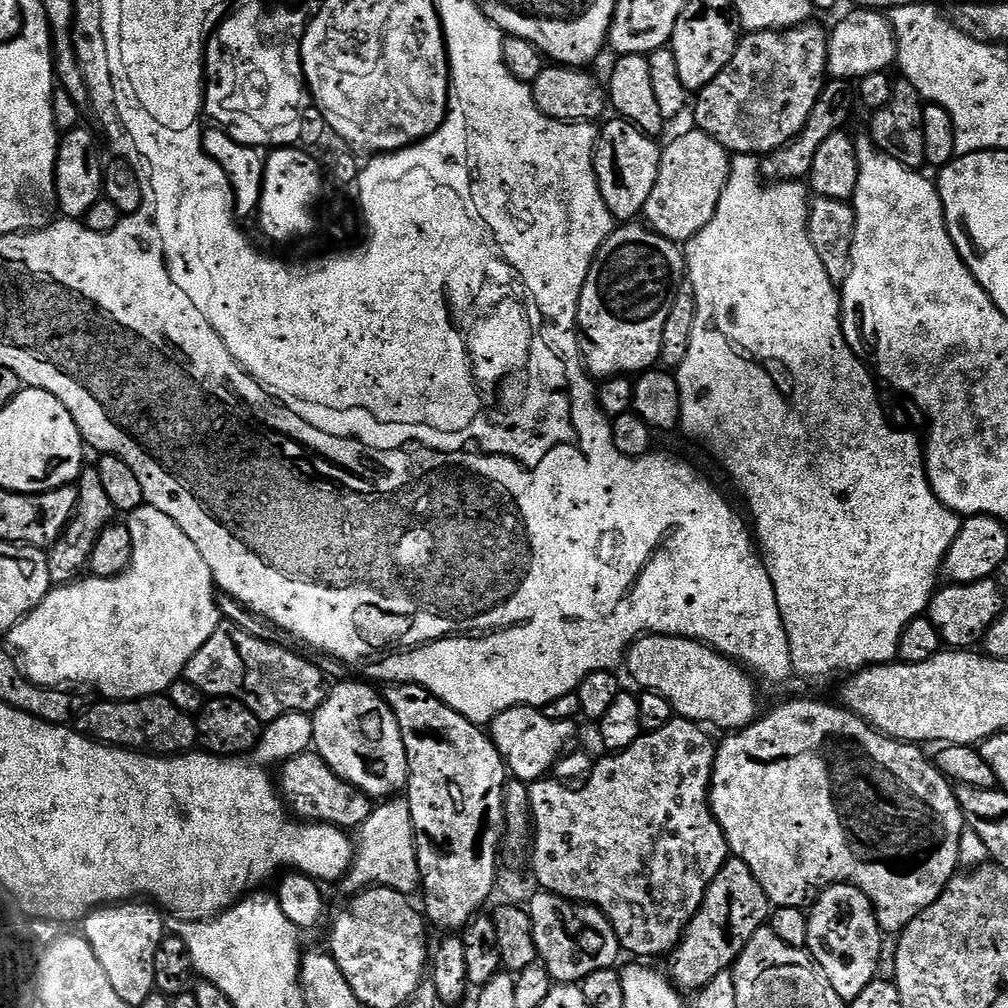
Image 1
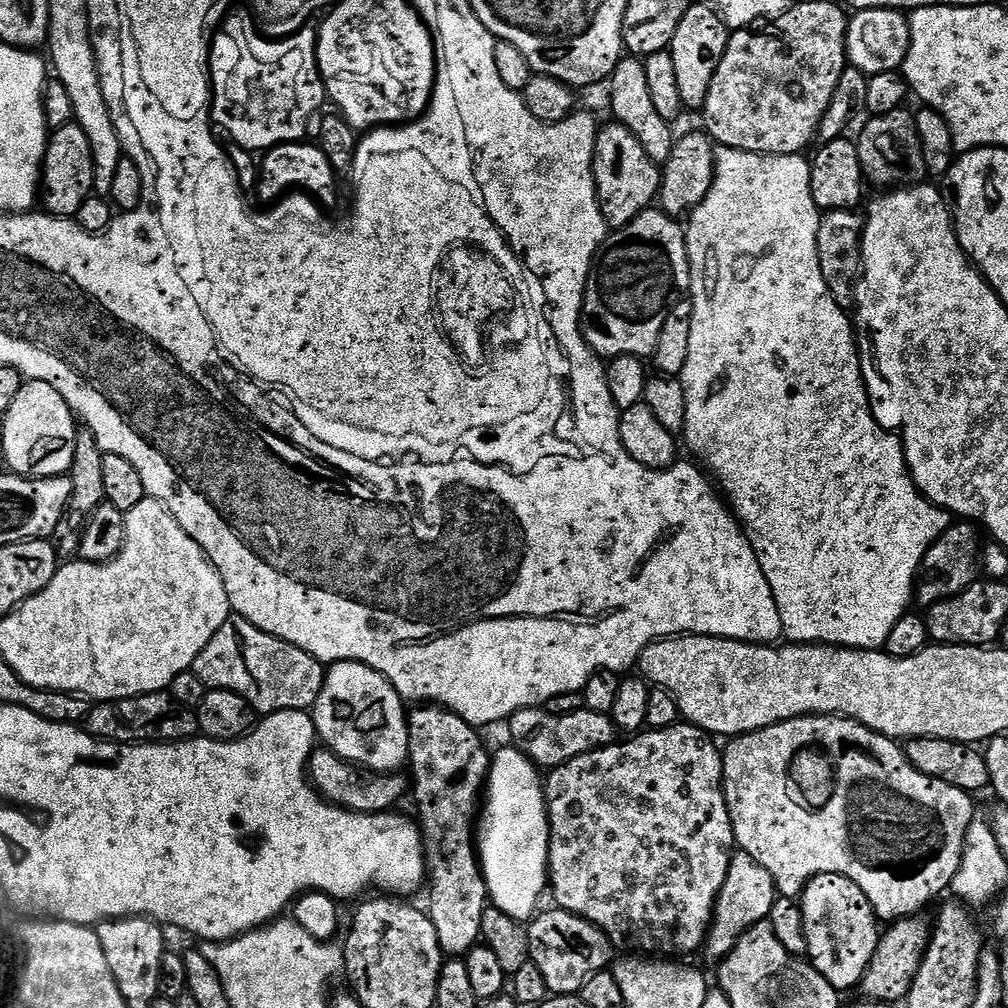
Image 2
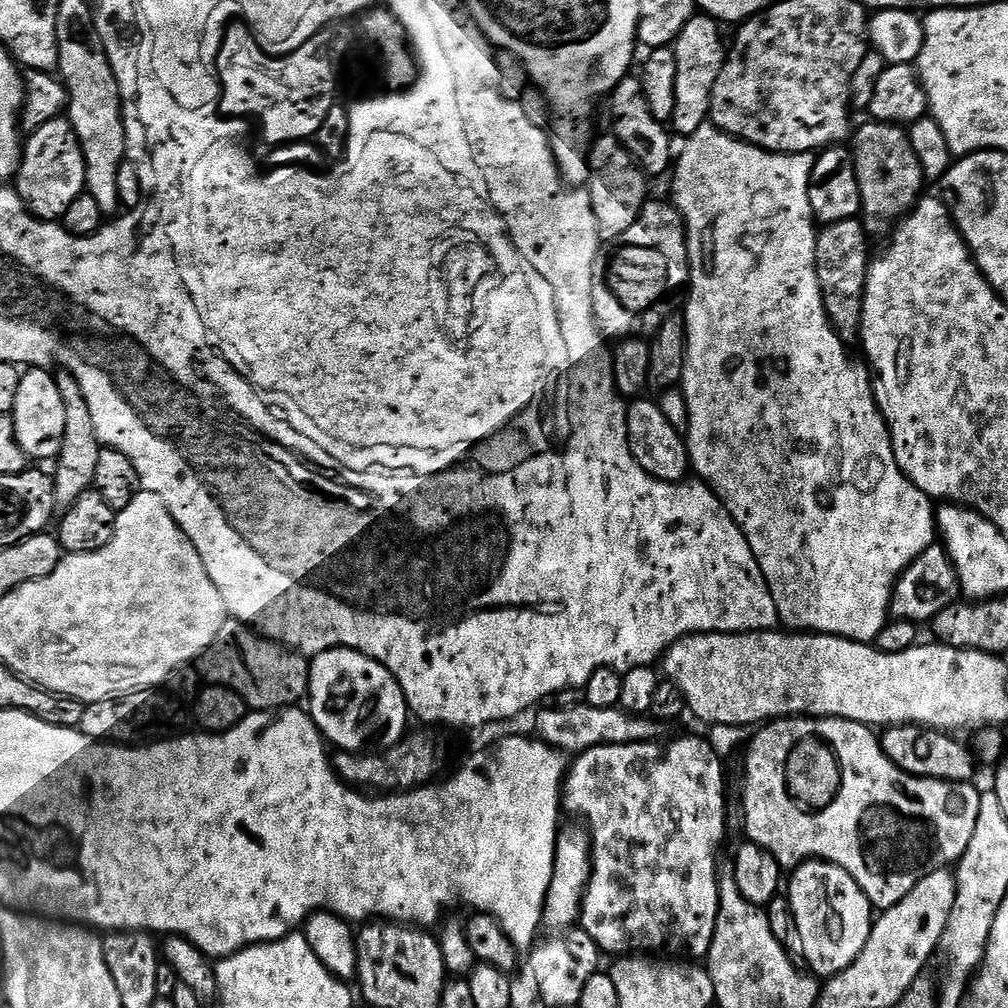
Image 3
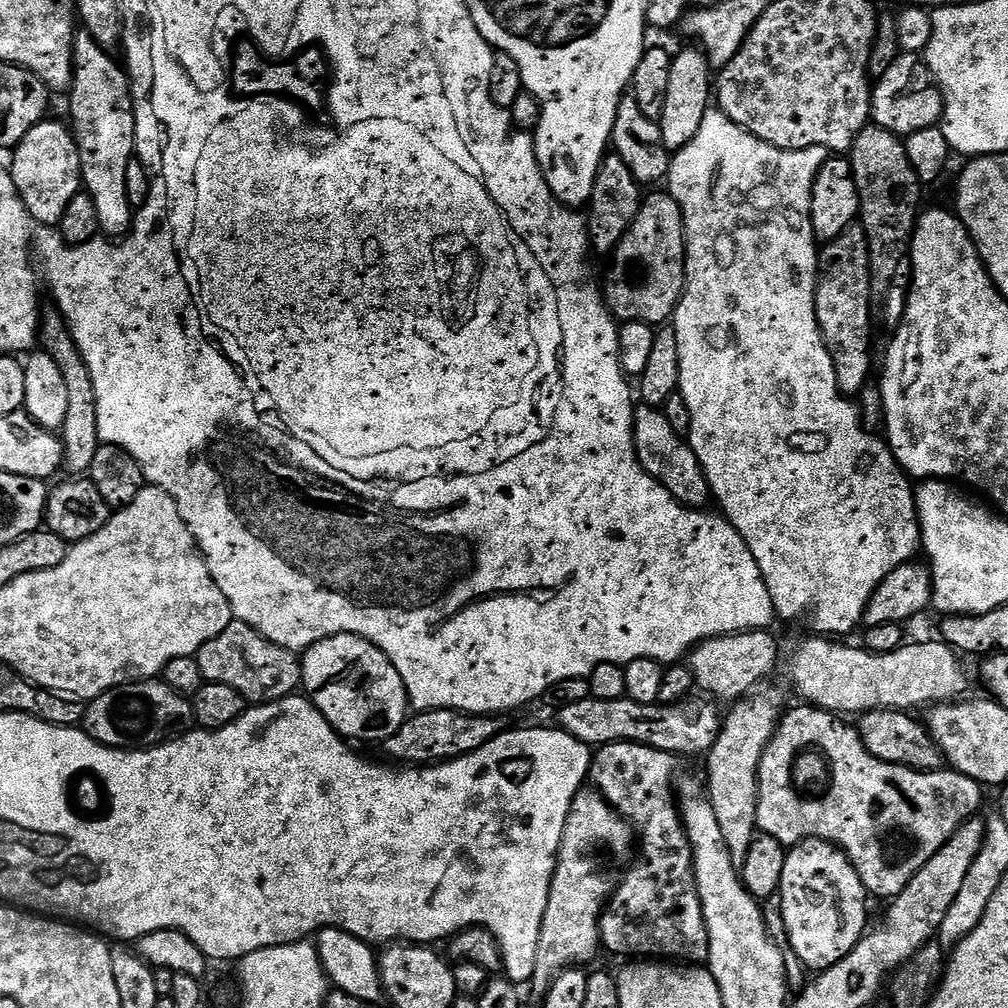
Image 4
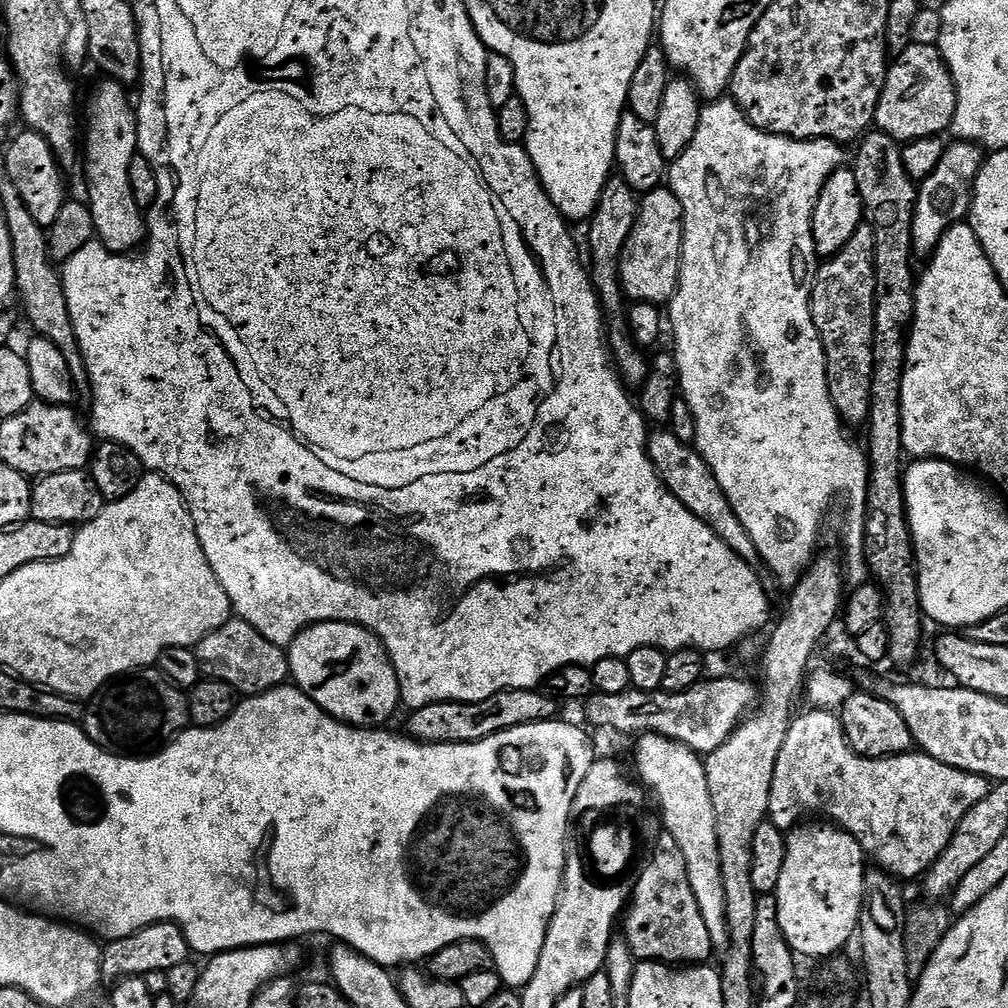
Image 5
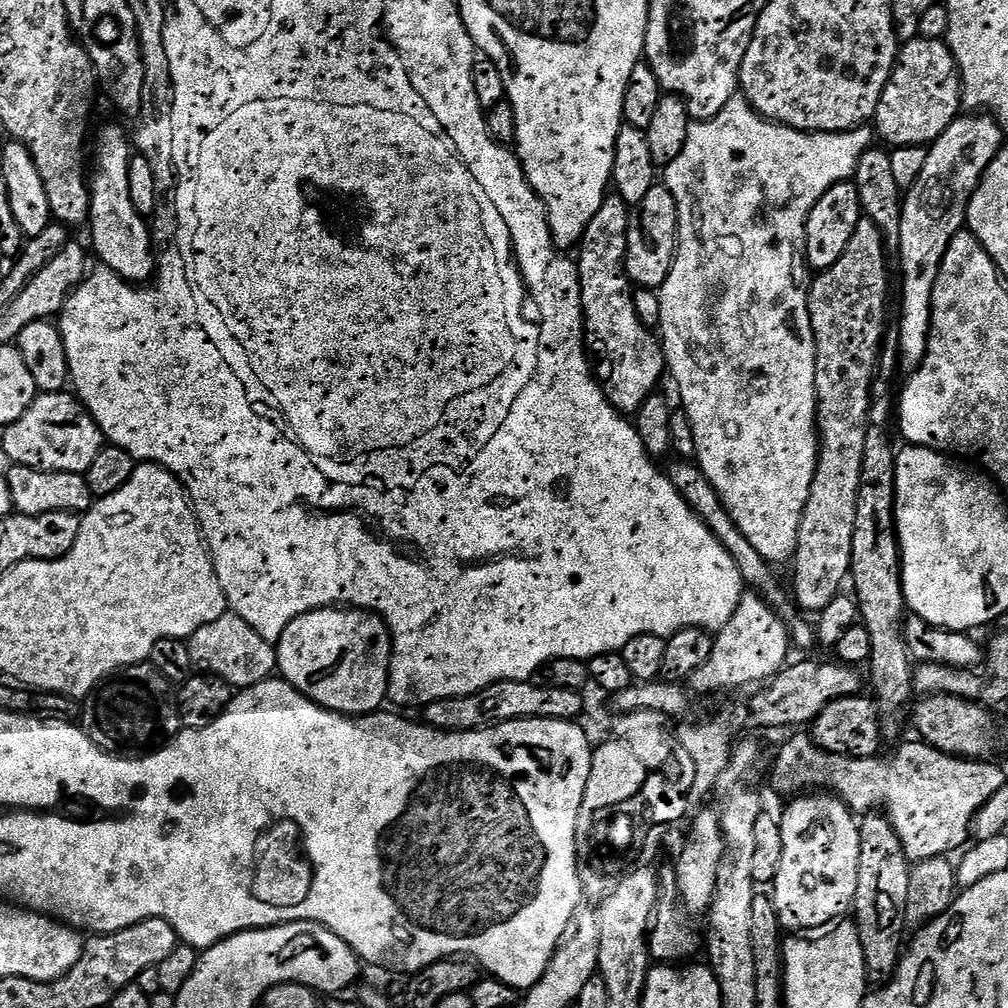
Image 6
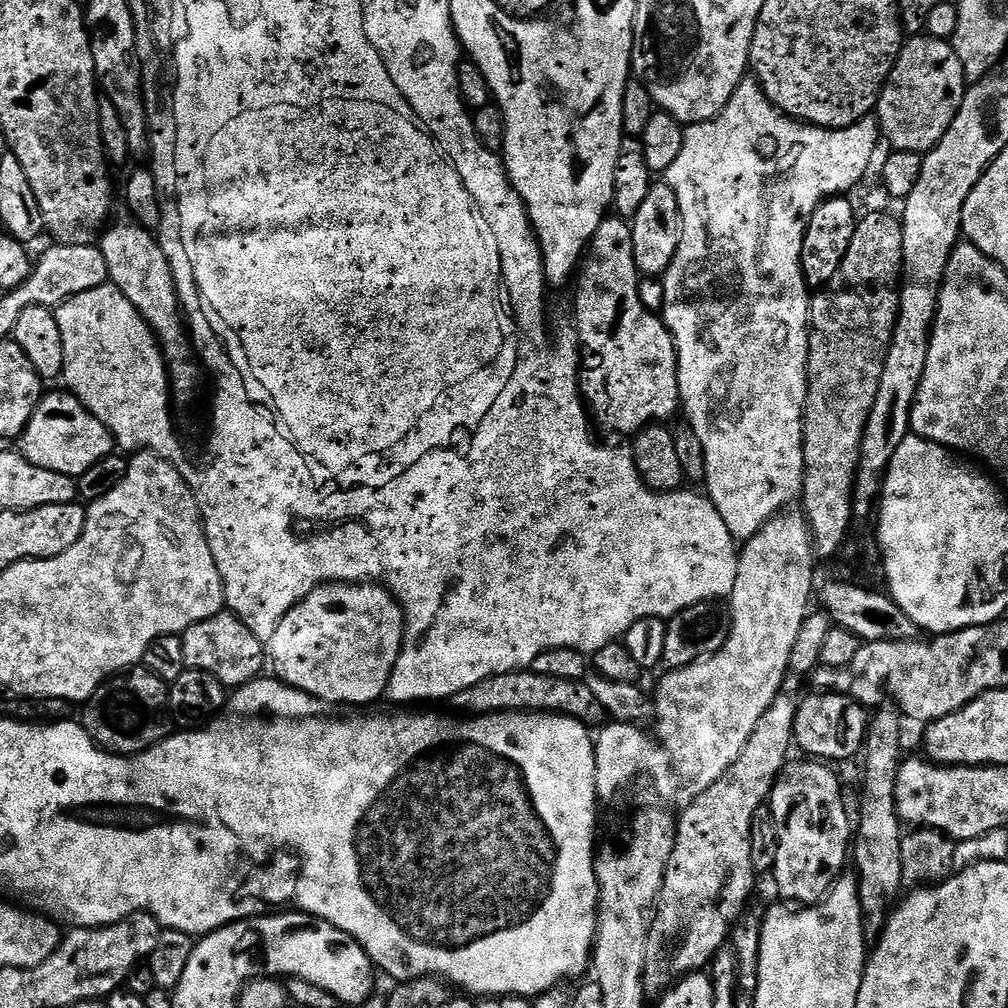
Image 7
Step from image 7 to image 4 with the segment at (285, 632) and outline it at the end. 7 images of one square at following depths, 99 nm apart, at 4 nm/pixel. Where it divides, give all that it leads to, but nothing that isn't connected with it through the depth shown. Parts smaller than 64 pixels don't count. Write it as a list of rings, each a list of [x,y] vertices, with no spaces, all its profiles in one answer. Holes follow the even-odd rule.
[[[354,634],[327,636],[310,646],[302,656],[302,688],[313,706],[330,722],[330,726],[349,741],[377,740],[383,742],[402,726],[410,715],[408,691],[402,682],[402,674],[394,670],[390,658],[378,650],[366,638]]]

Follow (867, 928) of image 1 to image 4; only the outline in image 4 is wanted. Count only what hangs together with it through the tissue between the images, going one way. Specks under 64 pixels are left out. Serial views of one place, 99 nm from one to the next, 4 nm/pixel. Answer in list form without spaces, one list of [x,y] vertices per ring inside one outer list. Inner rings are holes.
[[[804,840],[787,849],[786,866],[782,866],[782,882],[778,897],[778,917],[784,923],[788,944],[792,952],[813,973],[824,972],[834,962],[842,962],[865,935],[868,924],[868,900],[862,878],[854,870],[848,856],[841,848],[825,840]]]

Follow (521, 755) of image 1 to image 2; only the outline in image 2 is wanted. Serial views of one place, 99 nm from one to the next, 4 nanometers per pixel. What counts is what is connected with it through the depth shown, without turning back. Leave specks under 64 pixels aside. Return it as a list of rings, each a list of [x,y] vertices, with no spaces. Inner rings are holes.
[[[543,707],[523,708],[509,716],[506,721],[508,732],[512,735],[511,743],[522,754],[532,759],[533,764],[541,770],[551,770],[562,766],[570,758],[578,758],[596,748],[617,743],[618,729],[611,715],[591,712],[584,707],[579,712],[555,716]]]

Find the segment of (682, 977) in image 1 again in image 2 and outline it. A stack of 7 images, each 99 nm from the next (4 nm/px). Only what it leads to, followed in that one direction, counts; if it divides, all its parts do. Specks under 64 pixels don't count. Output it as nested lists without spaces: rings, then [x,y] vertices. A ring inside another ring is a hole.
[[[733,851],[732,861],[726,870],[726,882],[722,882],[722,890],[716,899],[716,910],[712,914],[712,926],[708,929],[702,956],[713,962],[725,960],[729,950],[747,928],[767,921],[777,895],[776,883],[774,878],[770,878],[770,870],[750,858],[750,854]]]

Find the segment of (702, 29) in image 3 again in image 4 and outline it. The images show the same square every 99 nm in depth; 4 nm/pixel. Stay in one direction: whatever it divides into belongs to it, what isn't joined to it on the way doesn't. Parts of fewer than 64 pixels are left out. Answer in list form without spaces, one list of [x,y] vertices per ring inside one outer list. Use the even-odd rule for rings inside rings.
[[[688,47],[692,48],[684,48],[680,53],[677,51],[672,57],[670,87],[666,89],[666,106],[662,106],[662,118],[658,121],[662,130],[662,142],[666,142],[666,150],[670,154],[681,152],[692,141],[694,134],[698,134],[698,130],[702,127],[702,118],[706,118],[709,107],[714,100],[713,69],[709,68],[708,60],[704,57],[704,53],[699,47]]]

